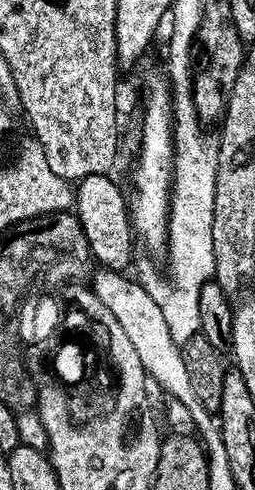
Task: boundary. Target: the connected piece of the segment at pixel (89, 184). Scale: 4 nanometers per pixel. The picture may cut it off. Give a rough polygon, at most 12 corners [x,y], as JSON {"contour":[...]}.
{"contour":[[110,174],[74,184],[92,258],[126,272],[135,255],[129,199]]}

